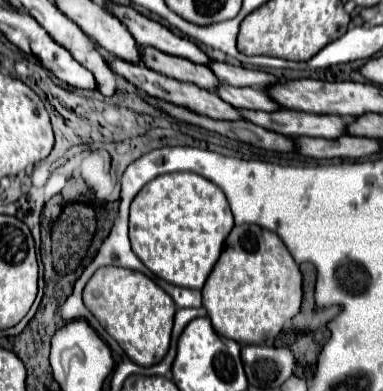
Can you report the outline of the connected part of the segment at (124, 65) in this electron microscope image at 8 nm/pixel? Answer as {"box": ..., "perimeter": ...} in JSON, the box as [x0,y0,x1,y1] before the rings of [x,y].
{"box":[111,58,245,120],"perimeter":[[[111,58],[111,68],[115,70],[115,74],[119,78],[125,78],[129,82],[133,82],[137,88],[145,90],[149,96],[153,98],[159,98],[163,102],[169,102],[169,104],[175,104],[175,106],[183,106],[187,110],[195,110],[195,114],[203,114],[207,118],[215,118],[215,120],[245,120],[241,110],[237,110],[235,106],[227,104],[225,100],[221,100],[215,92],[209,92],[209,90],[203,90],[195,84],[187,84],[187,82],[179,82],[179,80],[173,80],[173,78],[167,78],[151,68],[145,68],[145,66],[139,66],[139,64],[131,64],[131,62],[123,62],[119,58]]]}

